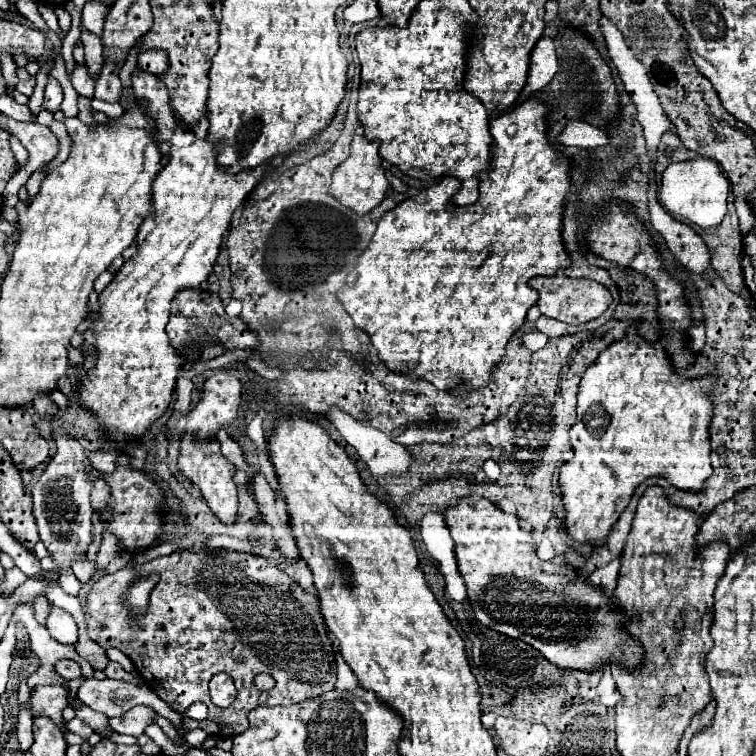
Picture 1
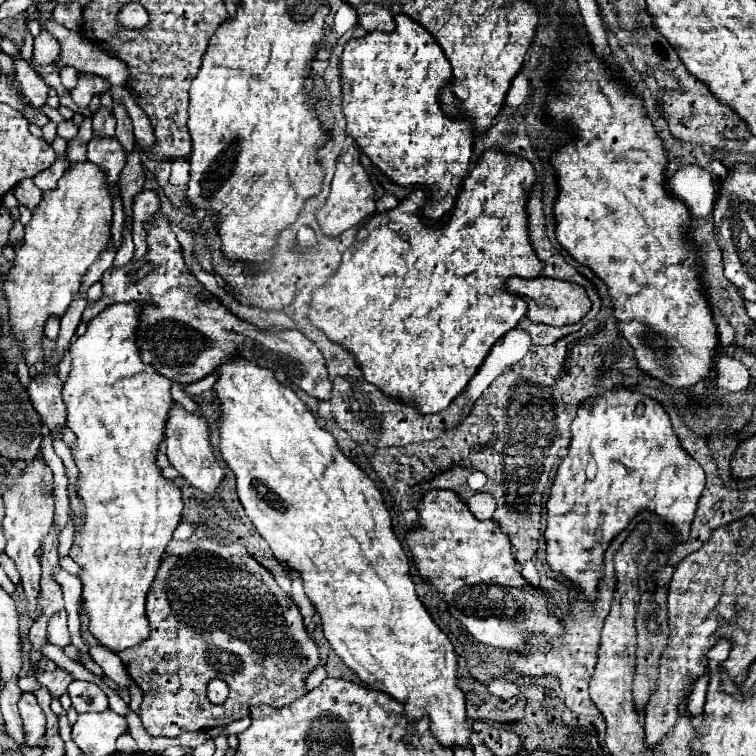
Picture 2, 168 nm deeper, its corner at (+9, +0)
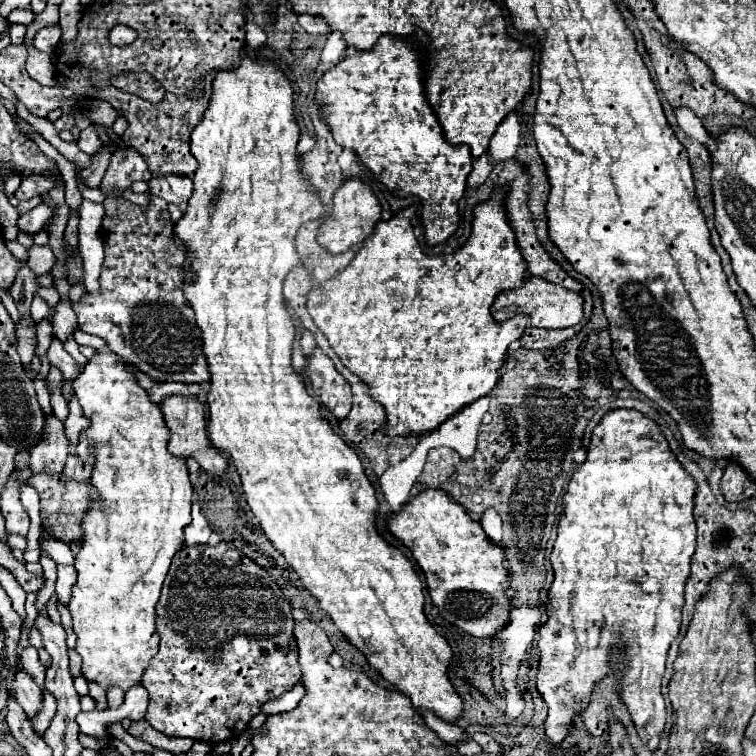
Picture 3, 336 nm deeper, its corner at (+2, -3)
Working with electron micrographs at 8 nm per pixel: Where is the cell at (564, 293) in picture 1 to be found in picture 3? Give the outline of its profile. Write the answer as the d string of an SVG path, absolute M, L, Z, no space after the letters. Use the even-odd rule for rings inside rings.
M529 276L527 282L519 288L501 292L491 306L491 314L503 322L507 318L513 318L515 314L527 314L531 318L531 326L537 328L569 328L583 320L583 296L579 296L573 290L567 290L563 286L551 284L539 276Z

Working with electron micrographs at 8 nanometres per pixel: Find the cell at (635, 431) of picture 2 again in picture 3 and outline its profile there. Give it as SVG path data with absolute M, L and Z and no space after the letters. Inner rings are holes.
M627 408L609 410L603 416L603 420L595 426L593 436L591 436L591 444L587 448L587 458L585 458L583 464L579 464L577 472L573 474L573 478L569 482L567 494L563 496L563 514L559 516L557 540L555 540L555 546L553 546L553 552L551 552L551 566L553 566L553 572L555 572L555 580L553 580L551 590L549 590L549 620L547 620L545 626L541 626L539 640L537 640L537 646L539 646L539 652L541 652L539 668L537 668L537 690L541 692L543 700L549 706L549 716L545 720L545 728L547 728L549 740L555 746L567 736L569 724L589 702L593 684L609 672L609 646L623 644L623 646L627 646L629 670L625 672L621 698L629 706L629 712L633 716L633 722L637 726L637 732L639 732L641 740L647 744L649 750L657 750L659 736L661 736L661 730L665 726L665 700L663 700L663 694L661 694L661 680L663 680L663 674L665 674L665 660L667 660L669 646L679 634L681 608L683 608L683 586L685 586L685 580L689 576L691 554L695 552L695 518L693 518L695 490L697 490L695 480L691 478L691 474L685 472L685 466L671 452L669 442L667 442L665 434L661 432L659 424L655 420L651 420L649 416L645 416L643 412L627 410Z

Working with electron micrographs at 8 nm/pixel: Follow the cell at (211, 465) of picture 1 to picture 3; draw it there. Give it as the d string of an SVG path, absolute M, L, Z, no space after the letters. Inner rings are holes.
M167 396L161 402L165 422L171 430L171 440L169 440L169 452L181 458L195 458L201 466L203 472L211 478L221 478L227 470L227 460L225 456L211 446L211 440L207 436L207 420L205 420L205 406L197 398L185 398L185 396Z

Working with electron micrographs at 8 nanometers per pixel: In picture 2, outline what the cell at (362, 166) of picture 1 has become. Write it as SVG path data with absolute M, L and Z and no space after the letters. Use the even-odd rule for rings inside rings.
M350 147L348 151L354 157L354 161L350 165L338 161L336 173L334 173L334 179L332 179L332 187L330 187L330 195L326 199L326 205L322 209L318 209L318 215L316 215L318 217L318 223L322 227L322 233L328 235L328 237L342 235L346 229L350 229L354 225L360 225L366 217L374 215L374 211L376 211L374 187L372 187L366 171L362 169L362 165L358 161L360 151L356 147Z

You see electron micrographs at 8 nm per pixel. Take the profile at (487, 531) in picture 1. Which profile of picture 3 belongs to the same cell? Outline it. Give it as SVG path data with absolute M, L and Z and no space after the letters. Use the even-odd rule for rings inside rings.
M439 488L423 490L419 496L415 496L411 502L405 504L403 512L395 514L389 520L389 530L413 552L413 558L417 560L417 564L425 574L429 596L433 604L439 608L439 612L443 614L443 618L447 618L447 622L459 626L461 630L477 638L493 638L509 624L513 600L507 596L503 588L503 582L511 580L509 570L503 568L505 562L503 548L493 544L481 530L481 524L471 520L467 510L461 504L453 502L447 492Z

